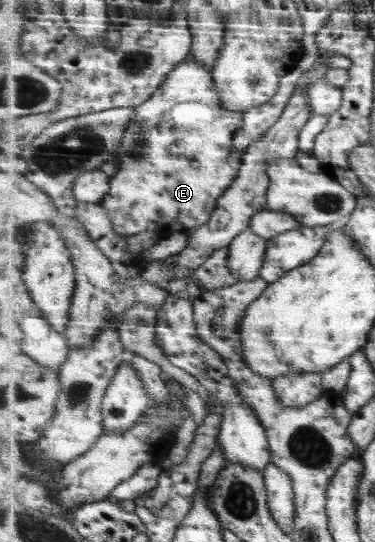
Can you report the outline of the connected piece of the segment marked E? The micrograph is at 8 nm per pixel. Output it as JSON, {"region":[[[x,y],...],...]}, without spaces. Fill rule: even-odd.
{"region":[[[195,58],[181,63],[165,84],[137,109],[136,119],[116,154],[120,173],[112,179],[109,197],[101,201],[114,218],[115,232],[132,236],[144,231],[158,231],[160,239],[164,239],[206,225],[212,219],[219,199],[227,195],[242,172],[245,155],[242,150],[236,150],[235,139],[240,129],[244,129],[246,112],[232,112],[223,105],[223,96],[212,70]]]}

